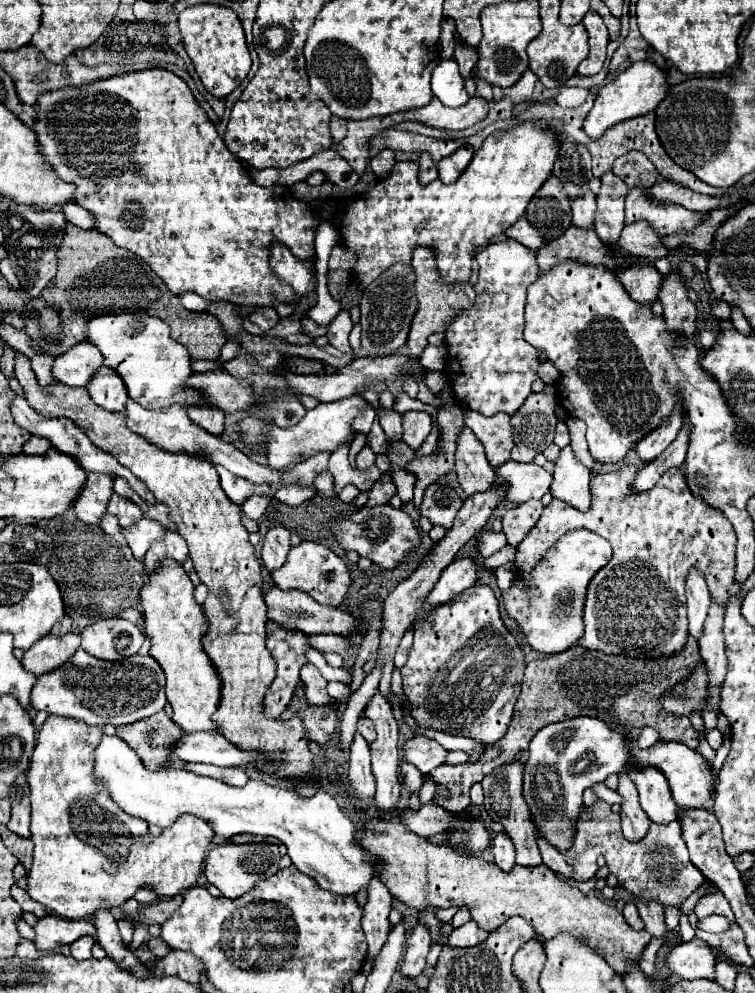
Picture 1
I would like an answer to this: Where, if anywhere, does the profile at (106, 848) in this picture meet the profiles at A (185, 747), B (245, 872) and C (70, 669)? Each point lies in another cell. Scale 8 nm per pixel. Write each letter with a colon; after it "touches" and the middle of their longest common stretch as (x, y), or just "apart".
A: apart
B: touches (205, 858)
C: touches (76, 718)

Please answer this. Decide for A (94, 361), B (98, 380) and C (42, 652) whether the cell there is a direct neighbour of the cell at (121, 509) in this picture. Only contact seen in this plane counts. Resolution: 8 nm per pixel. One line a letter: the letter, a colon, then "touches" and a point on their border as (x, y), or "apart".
A: apart
B: apart
C: apart

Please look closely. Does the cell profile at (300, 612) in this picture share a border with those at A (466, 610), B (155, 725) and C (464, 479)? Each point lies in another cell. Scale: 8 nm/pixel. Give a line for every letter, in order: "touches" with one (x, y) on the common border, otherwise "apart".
A: apart
B: apart
C: apart

